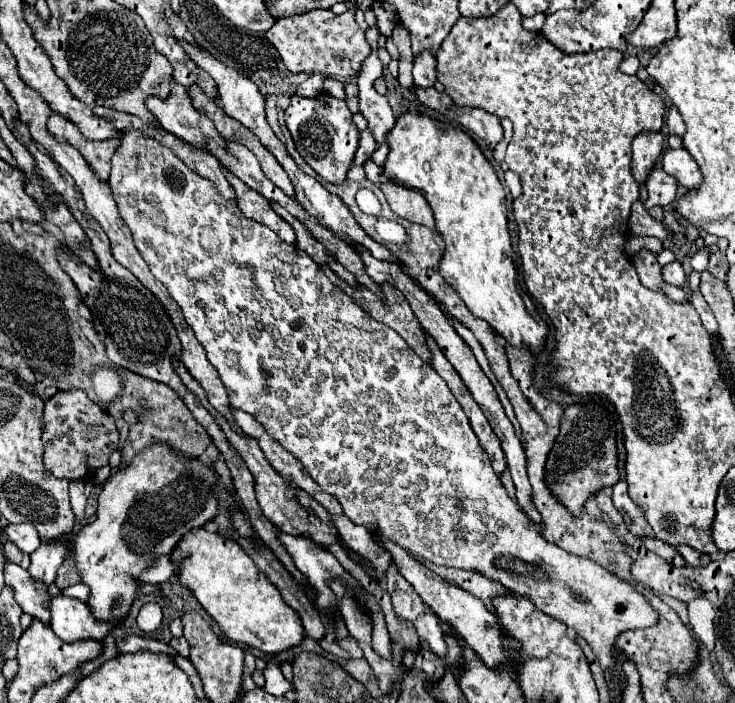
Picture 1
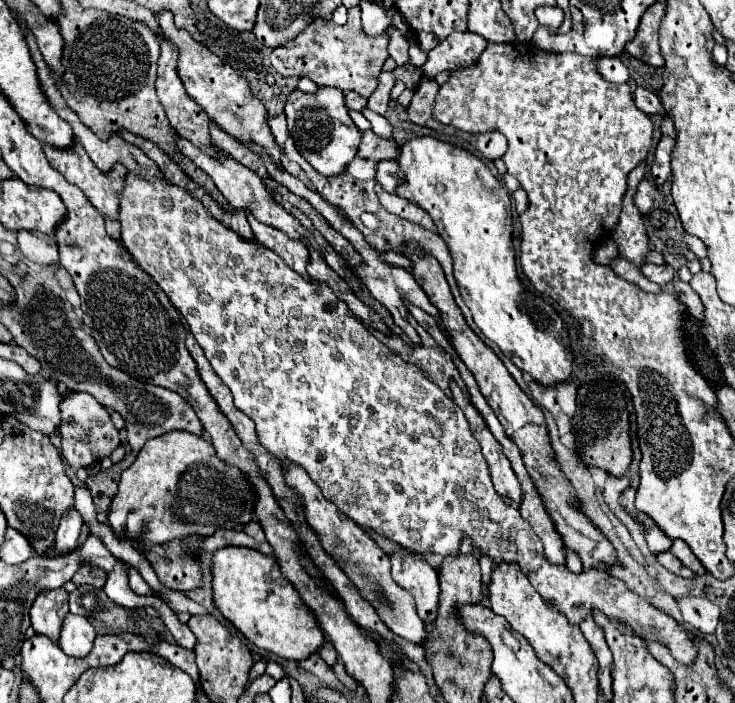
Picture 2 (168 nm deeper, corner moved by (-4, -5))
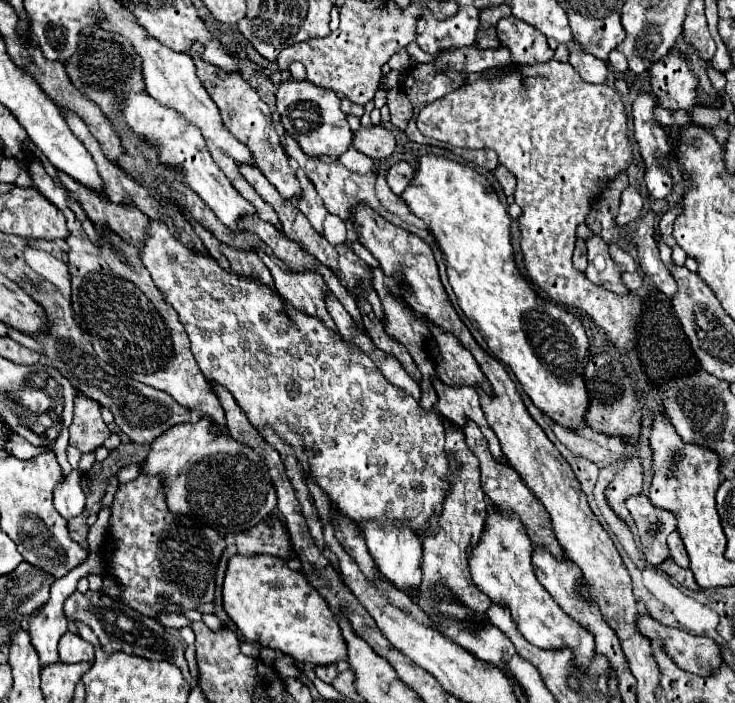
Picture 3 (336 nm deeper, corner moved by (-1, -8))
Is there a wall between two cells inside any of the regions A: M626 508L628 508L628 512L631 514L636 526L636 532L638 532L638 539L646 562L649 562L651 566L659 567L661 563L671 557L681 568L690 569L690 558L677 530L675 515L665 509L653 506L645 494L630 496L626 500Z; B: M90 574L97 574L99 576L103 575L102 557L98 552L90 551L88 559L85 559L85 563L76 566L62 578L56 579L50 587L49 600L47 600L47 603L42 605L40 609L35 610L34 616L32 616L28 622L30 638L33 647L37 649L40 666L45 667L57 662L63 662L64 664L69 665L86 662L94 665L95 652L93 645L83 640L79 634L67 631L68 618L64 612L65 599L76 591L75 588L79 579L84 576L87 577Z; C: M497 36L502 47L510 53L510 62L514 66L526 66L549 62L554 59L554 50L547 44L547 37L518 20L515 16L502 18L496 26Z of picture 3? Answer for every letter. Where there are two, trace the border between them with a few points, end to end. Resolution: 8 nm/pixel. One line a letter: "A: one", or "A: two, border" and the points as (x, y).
A: two, border (676, 530), (666, 540), (670, 556)
B: two, border (67, 632), (58, 640), (57, 653), (60, 661)
C: one

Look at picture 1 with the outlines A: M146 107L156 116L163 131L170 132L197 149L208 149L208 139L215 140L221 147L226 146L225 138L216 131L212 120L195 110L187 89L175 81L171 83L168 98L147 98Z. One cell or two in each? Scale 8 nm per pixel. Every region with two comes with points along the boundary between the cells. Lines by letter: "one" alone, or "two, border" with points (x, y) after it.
A: one

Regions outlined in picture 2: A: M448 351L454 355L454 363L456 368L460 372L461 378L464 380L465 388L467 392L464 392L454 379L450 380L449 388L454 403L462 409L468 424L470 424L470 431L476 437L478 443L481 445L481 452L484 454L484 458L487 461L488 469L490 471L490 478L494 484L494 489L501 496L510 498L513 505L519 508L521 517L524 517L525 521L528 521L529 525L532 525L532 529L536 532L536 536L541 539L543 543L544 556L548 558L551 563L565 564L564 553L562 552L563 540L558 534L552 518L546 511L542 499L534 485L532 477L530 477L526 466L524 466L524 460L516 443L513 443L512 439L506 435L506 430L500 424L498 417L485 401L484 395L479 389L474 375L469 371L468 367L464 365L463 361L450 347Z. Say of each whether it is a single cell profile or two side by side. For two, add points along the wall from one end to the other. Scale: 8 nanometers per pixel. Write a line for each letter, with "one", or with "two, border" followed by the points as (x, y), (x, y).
A: two, border (466, 392), (515, 474), (522, 491), (518, 506)

